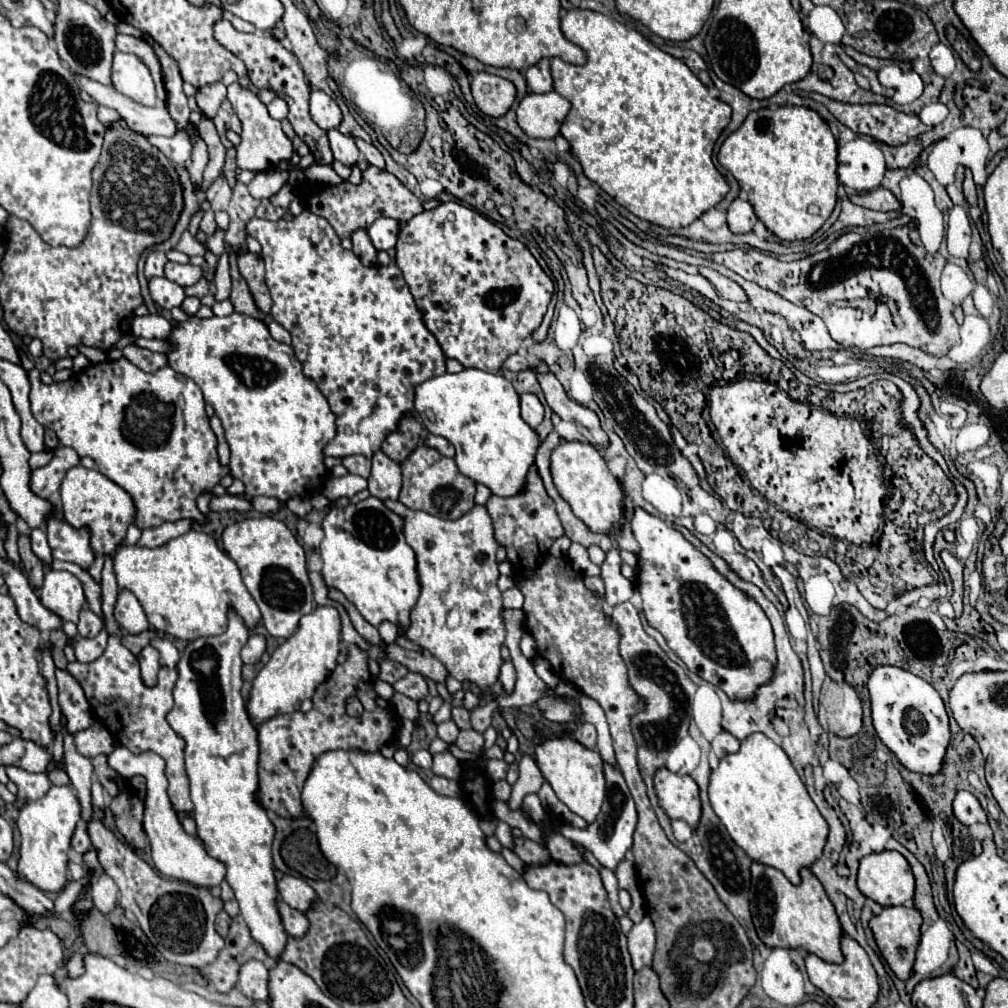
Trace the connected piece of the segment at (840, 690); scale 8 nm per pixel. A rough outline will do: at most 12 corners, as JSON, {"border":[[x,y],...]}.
{"border":[[825,679],[817,717],[825,731],[853,737],[861,699],[847,683]]}

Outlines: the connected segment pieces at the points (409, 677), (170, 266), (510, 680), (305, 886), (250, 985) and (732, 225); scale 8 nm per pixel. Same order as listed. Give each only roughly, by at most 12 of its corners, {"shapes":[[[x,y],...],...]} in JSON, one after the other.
{"shapes":[[[417,673],[393,683],[397,693],[413,701],[427,695],[427,683]],[[167,263],[165,277],[181,287],[201,279],[201,267]],[[510,660],[501,665],[499,681],[505,691],[515,687],[516,671]],[[283,875],[279,895],[289,907],[307,913],[319,899],[305,879]],[[249,961],[239,989],[251,1001],[269,1003],[267,967]],[[737,197],[727,209],[733,233],[749,233],[757,215],[747,199]]]}

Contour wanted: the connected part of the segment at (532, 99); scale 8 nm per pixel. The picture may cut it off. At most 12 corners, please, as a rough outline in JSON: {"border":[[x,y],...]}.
{"border":[[527,93],[517,123],[529,137],[553,139],[571,103]]}

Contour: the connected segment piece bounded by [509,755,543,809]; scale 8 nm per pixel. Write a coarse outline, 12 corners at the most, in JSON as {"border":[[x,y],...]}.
{"border":[[529,755],[519,761],[509,807],[521,809],[527,793],[543,785],[537,763]]}

